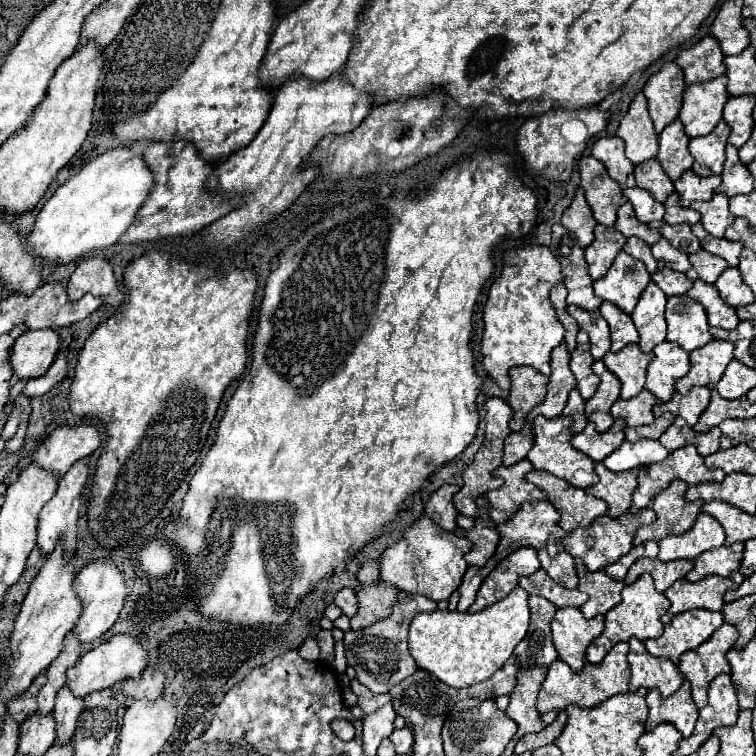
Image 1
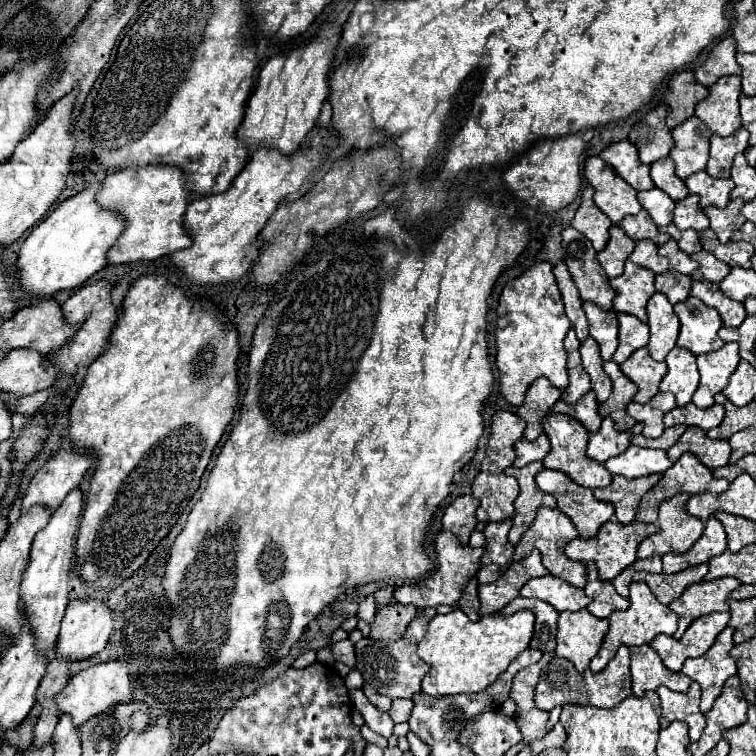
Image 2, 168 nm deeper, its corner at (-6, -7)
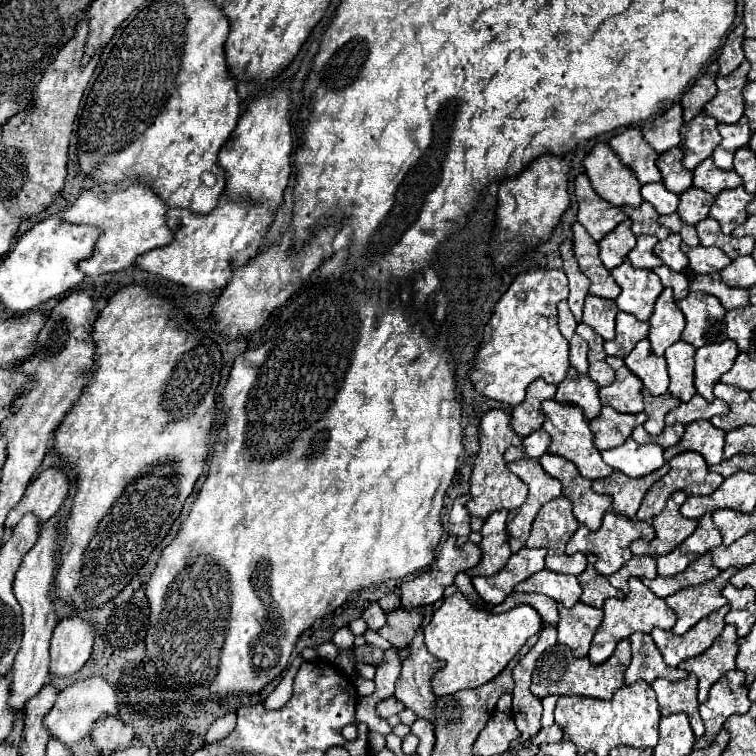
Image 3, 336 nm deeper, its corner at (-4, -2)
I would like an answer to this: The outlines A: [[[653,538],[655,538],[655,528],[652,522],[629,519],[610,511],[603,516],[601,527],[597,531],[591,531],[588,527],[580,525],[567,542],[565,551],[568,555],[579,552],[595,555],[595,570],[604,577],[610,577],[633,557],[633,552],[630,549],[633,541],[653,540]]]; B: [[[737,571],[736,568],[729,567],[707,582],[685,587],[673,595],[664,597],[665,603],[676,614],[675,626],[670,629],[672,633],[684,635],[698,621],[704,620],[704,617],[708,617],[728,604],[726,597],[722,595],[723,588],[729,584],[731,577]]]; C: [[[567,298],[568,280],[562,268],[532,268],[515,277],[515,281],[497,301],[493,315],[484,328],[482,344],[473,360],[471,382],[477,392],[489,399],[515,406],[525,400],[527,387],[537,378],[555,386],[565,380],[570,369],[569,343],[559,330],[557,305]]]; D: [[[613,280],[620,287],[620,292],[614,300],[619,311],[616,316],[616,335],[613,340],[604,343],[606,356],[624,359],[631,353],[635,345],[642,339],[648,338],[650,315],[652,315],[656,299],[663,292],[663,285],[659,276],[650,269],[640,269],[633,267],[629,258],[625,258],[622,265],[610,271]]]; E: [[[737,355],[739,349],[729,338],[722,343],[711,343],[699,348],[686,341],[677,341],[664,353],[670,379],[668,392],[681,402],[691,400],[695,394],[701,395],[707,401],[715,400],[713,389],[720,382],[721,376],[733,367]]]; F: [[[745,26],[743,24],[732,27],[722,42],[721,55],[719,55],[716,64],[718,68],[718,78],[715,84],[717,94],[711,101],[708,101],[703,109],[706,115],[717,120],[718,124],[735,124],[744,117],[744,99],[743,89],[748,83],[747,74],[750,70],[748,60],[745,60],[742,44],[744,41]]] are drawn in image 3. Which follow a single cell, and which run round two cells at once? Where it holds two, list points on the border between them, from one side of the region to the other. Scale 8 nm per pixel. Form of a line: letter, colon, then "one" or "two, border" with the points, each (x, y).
A: one
B: one
C: one
D: two, border (619, 311), (628, 312), (647, 322)
E: two, border (696, 348), (693, 356), (693, 385), (696, 393)
F: two, border (744, 60), (726, 75), (718, 77)

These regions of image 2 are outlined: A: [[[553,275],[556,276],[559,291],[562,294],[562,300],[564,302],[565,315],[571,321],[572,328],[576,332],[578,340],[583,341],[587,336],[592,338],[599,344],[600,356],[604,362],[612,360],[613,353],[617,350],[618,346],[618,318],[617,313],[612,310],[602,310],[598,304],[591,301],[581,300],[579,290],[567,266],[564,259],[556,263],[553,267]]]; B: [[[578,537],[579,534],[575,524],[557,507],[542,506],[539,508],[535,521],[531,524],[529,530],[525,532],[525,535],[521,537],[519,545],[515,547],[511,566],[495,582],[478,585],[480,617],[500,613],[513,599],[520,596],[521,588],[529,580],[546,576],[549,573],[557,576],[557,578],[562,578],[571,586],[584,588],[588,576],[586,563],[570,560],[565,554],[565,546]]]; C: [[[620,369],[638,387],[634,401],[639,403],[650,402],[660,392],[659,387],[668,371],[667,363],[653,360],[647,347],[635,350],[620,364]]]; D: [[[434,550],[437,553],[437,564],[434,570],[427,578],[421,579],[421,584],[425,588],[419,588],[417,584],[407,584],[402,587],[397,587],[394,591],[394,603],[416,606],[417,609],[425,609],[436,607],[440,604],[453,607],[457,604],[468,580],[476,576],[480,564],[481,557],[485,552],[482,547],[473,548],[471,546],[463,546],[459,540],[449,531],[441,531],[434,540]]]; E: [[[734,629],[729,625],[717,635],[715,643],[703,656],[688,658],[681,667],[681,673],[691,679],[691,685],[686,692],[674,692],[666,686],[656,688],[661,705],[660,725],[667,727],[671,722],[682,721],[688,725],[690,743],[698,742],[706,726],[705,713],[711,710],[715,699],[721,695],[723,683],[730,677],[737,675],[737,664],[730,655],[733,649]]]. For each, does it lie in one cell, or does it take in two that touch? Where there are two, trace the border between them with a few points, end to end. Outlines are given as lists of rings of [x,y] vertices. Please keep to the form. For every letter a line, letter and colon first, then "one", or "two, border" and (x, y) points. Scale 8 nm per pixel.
A: two, border (584, 301), (582, 307), (588, 322), (589, 334)
B: two, border (513, 562), (537, 551), (541, 556), (541, 563), (549, 572)
C: one
D: one
E: two, border (692, 681), (695, 681), (701, 690), (699, 711), (703, 715)

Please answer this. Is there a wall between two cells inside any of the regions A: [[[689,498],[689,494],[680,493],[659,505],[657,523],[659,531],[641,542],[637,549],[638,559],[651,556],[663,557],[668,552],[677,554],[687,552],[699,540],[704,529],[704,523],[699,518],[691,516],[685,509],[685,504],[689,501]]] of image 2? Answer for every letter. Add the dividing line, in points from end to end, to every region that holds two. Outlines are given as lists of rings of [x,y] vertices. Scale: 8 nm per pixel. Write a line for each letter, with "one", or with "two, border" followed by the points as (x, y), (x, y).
A: one

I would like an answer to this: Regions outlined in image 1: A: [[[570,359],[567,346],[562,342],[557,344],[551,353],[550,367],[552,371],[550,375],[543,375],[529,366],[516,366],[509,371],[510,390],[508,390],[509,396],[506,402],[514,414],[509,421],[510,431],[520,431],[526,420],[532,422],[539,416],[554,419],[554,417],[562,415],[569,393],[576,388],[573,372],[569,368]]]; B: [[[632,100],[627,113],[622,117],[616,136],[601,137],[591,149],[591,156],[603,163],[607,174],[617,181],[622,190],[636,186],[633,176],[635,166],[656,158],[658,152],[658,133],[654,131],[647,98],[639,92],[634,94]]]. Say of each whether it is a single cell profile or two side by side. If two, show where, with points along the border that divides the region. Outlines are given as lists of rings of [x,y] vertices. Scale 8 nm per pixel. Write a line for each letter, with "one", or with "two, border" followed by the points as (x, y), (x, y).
A: two, border (548, 376), (545, 386), (546, 394), (542, 401), (526, 415), (527, 419)
B: two, border (616, 136), (623, 142), (624, 154), (634, 166)

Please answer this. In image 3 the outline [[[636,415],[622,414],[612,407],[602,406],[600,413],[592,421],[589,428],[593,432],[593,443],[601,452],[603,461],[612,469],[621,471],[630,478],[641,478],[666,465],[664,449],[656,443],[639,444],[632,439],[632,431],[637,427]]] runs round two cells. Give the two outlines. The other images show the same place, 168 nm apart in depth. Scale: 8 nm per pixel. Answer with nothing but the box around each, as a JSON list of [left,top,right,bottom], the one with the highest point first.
[[589,406,637,451],[600,437,666,478]]

